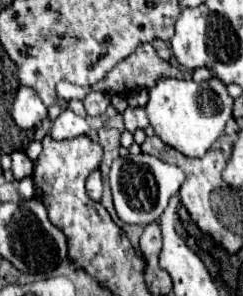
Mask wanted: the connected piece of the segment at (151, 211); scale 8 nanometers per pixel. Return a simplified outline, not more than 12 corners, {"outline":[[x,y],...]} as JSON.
{"outline":[[145,153],[113,161],[119,219],[159,221],[185,173]]}

